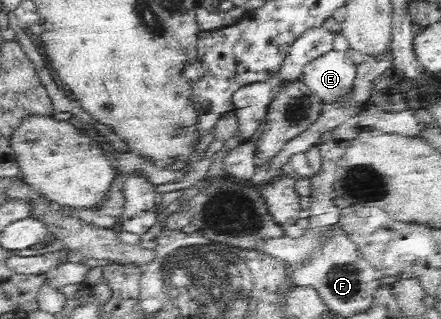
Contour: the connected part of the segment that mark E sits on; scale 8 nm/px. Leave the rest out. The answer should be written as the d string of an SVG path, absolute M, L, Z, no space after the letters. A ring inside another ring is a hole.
M337 50L308 64L301 80L324 105L331 105L353 93L357 66Z

